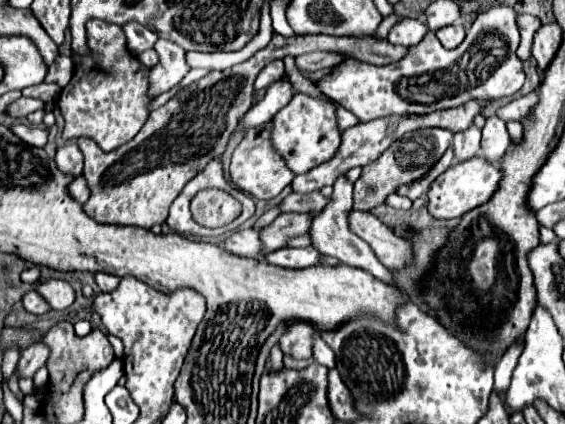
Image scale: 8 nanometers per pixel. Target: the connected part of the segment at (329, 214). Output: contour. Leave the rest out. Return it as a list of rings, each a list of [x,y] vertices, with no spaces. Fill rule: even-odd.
[[[340,176],[336,180],[336,184],[333,185],[333,192],[329,197],[328,206],[324,208],[324,212],[310,226],[312,246],[320,254],[334,256],[342,264],[348,264],[348,266],[356,266],[356,268],[362,268],[362,270],[370,270],[370,274],[374,274],[376,278],[382,278],[384,282],[394,284],[392,282],[392,274],[386,270],[386,266],[382,266],[382,262],[378,262],[378,258],[372,252],[372,248],[362,238],[358,238],[356,234],[352,234],[352,230],[348,228],[348,220],[346,218],[348,218],[350,208],[352,208],[352,184],[344,176]]]

